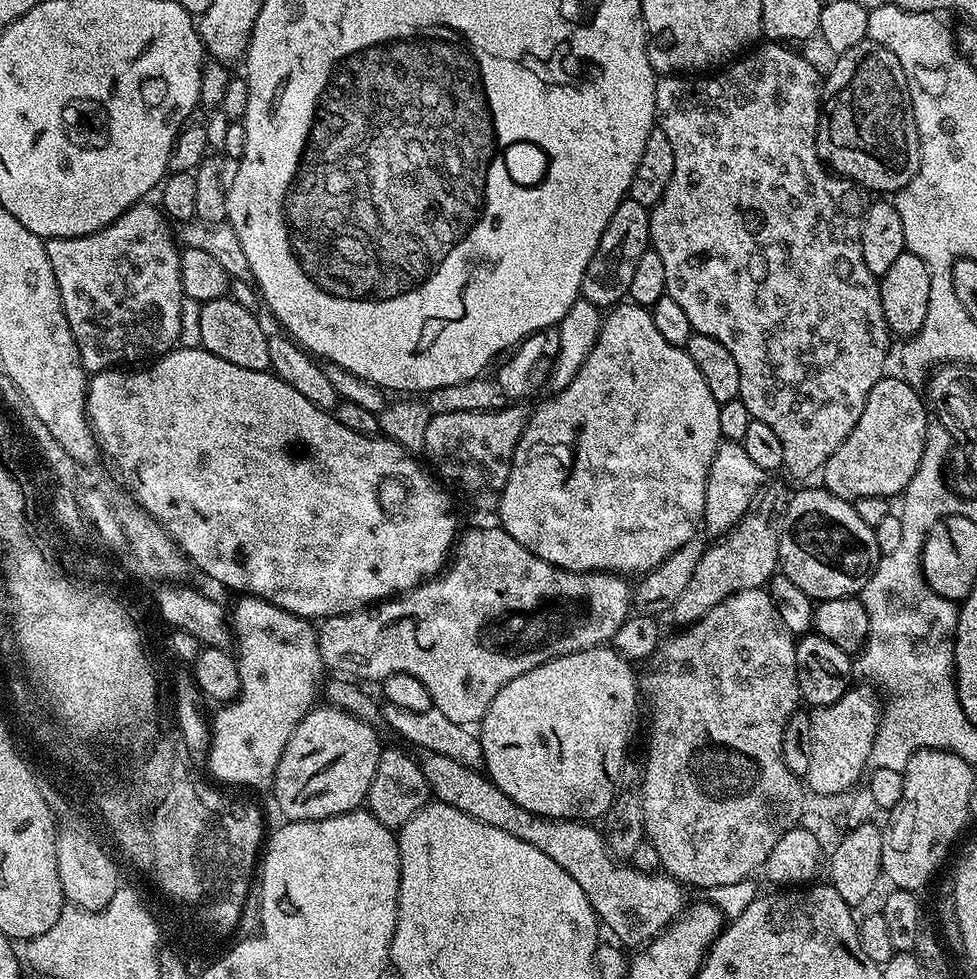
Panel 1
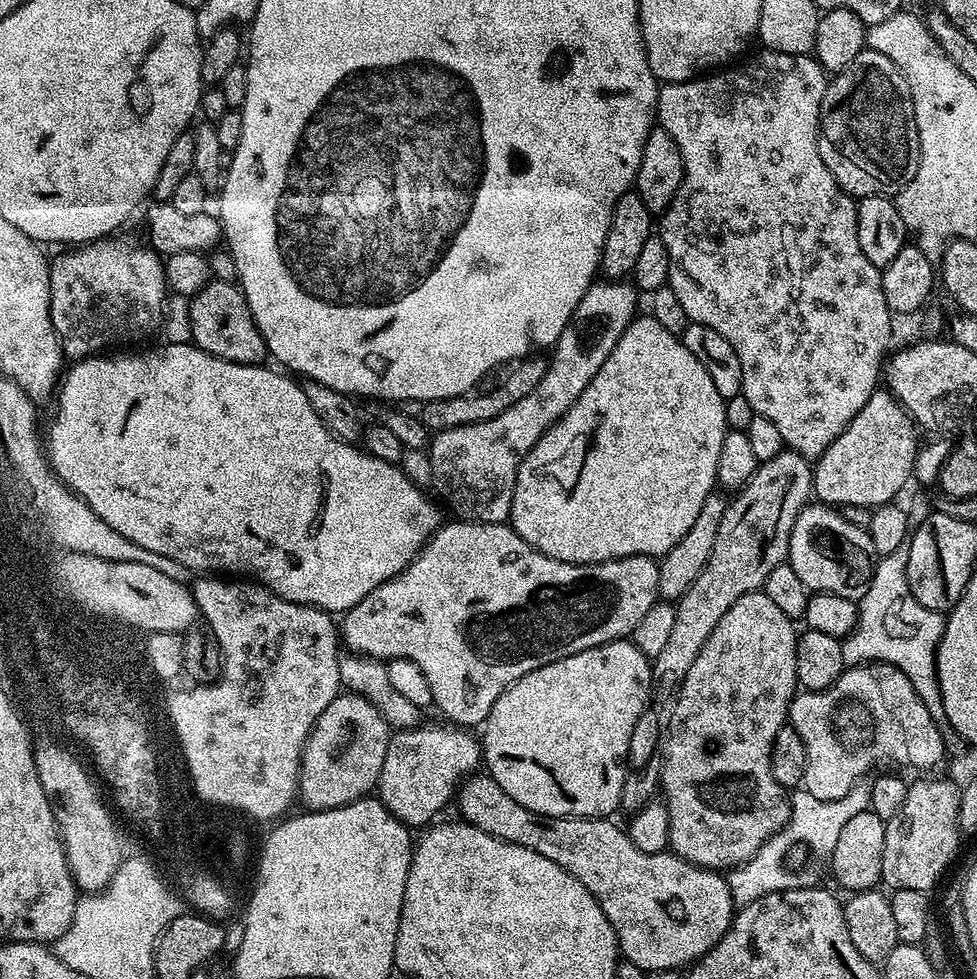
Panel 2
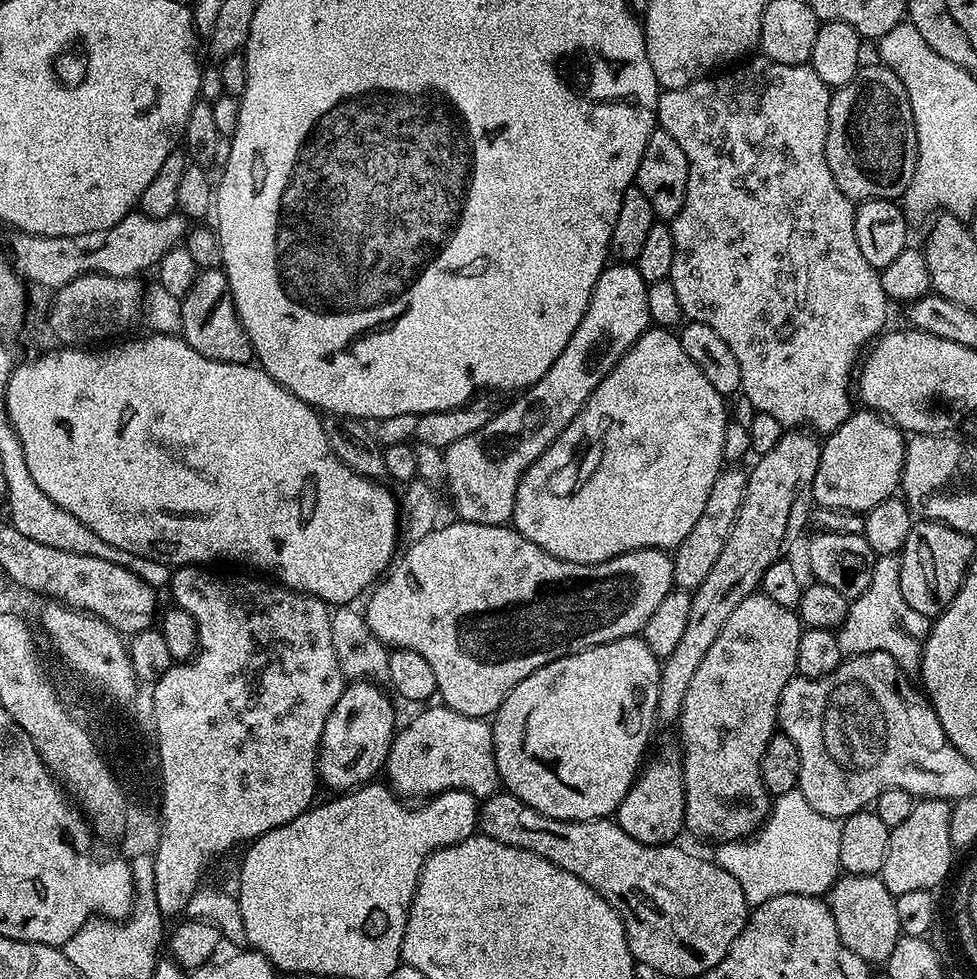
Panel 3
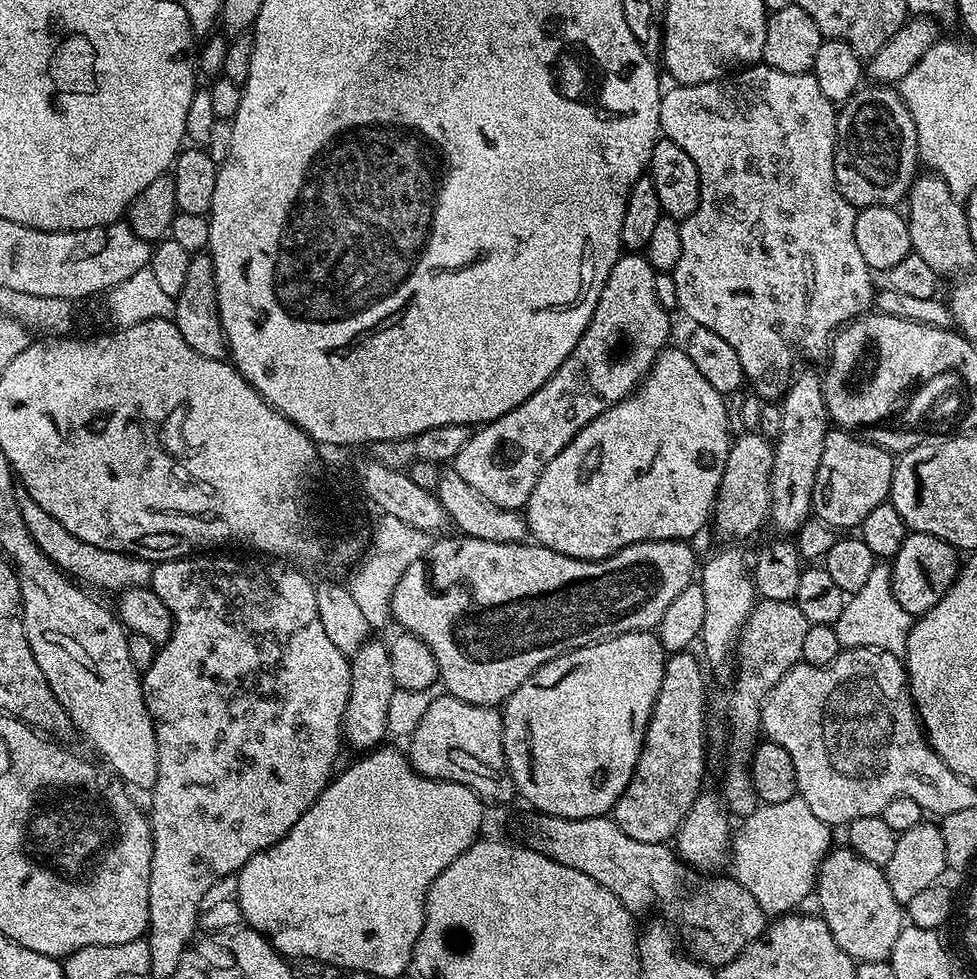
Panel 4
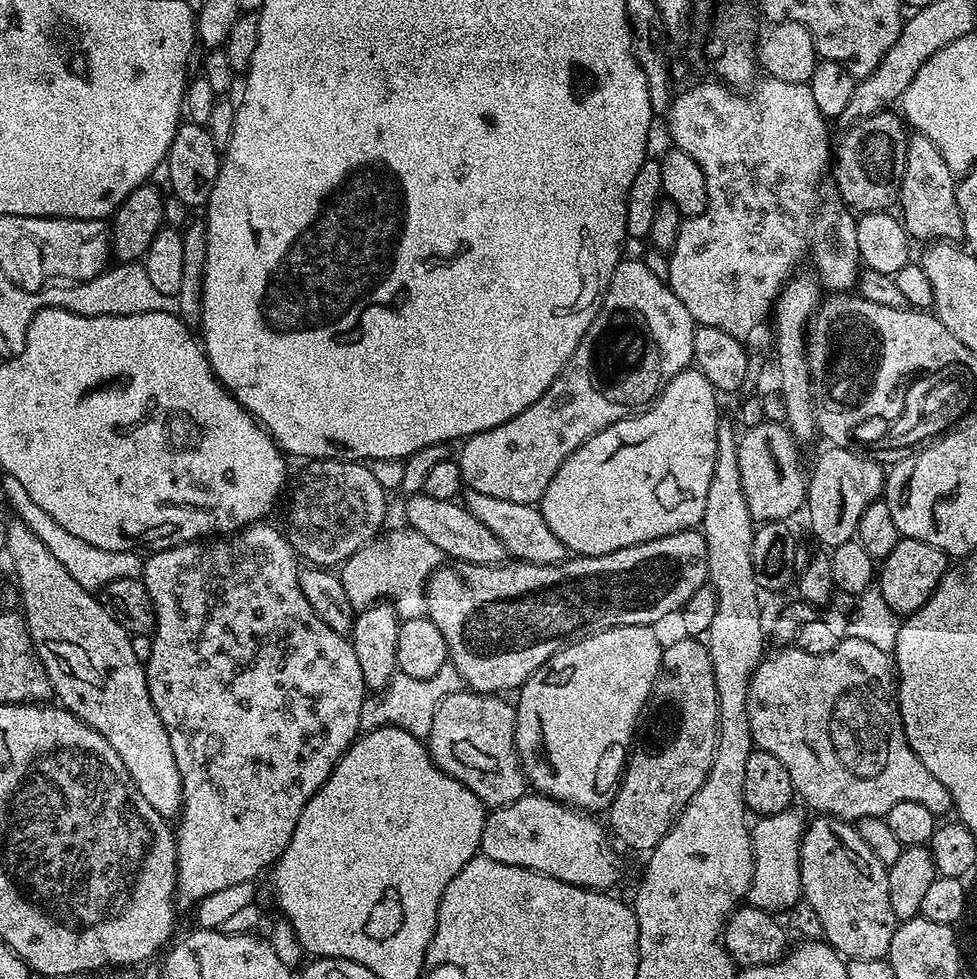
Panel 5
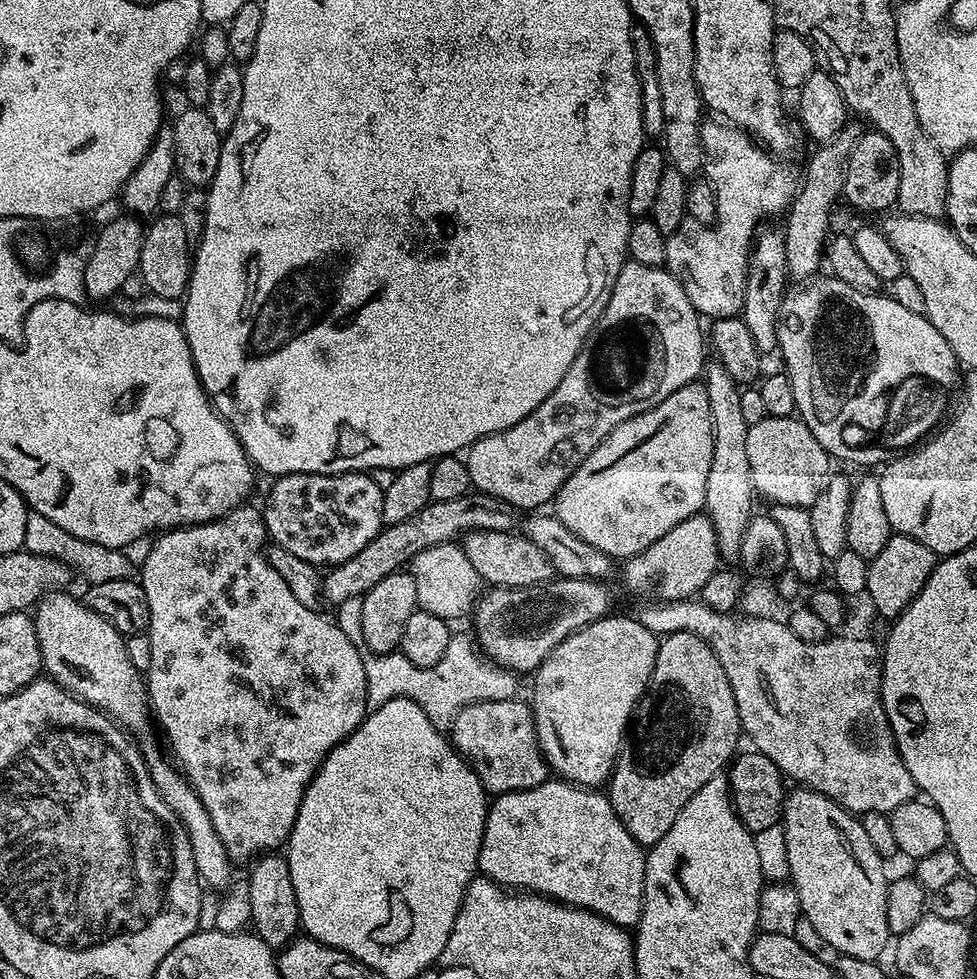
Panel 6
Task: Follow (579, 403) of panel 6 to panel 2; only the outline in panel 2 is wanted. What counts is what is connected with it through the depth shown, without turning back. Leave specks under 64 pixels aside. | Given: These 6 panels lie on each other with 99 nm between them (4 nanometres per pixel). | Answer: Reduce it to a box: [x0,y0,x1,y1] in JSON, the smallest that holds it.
[431,278,638,524]

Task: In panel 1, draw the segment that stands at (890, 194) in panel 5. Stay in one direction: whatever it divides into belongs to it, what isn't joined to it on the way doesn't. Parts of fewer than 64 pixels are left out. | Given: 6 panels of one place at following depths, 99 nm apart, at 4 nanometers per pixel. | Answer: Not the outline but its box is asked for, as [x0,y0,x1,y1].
[816,42,920,194]

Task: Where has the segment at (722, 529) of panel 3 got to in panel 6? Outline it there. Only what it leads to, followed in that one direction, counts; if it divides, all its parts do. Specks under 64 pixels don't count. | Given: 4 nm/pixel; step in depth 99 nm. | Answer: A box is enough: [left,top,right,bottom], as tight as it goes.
[746,415,830,509]

